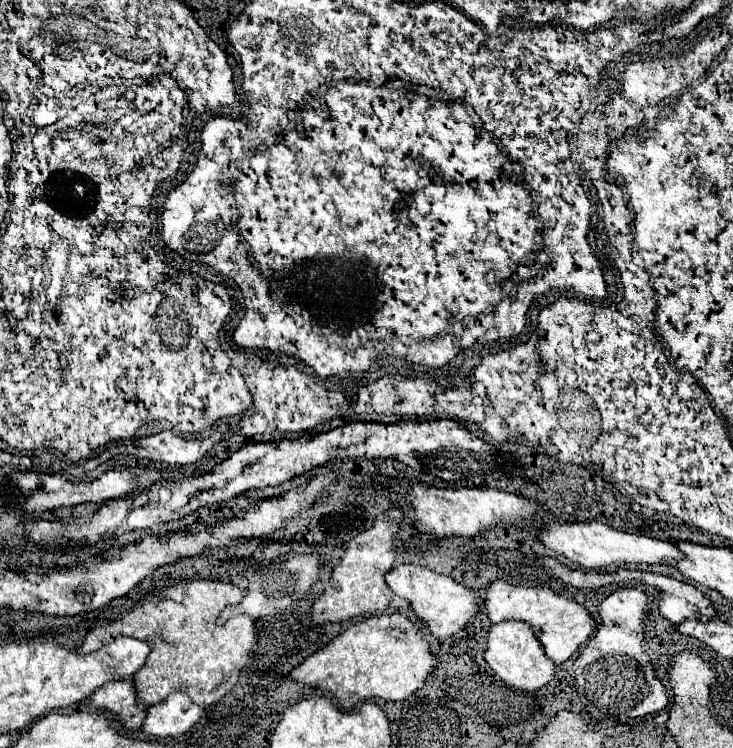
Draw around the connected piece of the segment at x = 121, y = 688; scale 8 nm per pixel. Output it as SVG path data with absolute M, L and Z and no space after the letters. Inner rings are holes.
M131 678L121 682L107 682L97 692L93 692L87 702L95 710L109 710L129 730L141 728L147 716L147 706L137 702L135 682Z

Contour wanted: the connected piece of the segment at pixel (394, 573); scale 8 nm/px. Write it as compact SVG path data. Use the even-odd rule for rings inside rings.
M399 564L385 576L385 580L397 596L403 596L411 602L411 610L425 626L429 626L429 630L437 638L449 638L461 632L477 616L479 610L477 594L465 584L459 584L453 578L439 574L431 568L417 566L417 564Z

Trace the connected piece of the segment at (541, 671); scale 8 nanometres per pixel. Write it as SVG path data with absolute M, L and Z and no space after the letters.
M505 620L505 622L491 626L489 638L487 638L485 660L491 666L491 670L505 684L527 690L527 692L533 692L533 690L539 690L541 686L545 686L553 678L553 670L555 670L553 660L549 660L545 656L545 650L541 646L537 634L533 632L533 628L529 624L517 622L517 620Z

